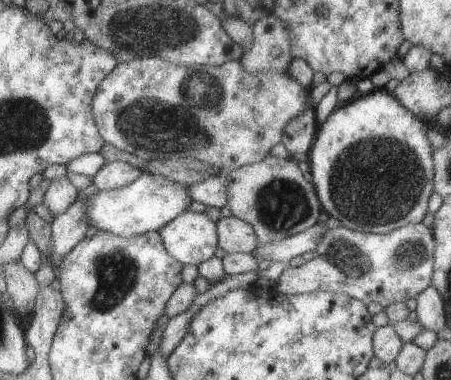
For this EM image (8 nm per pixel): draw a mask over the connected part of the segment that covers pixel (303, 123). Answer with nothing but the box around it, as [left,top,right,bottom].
[280,105,317,156]

